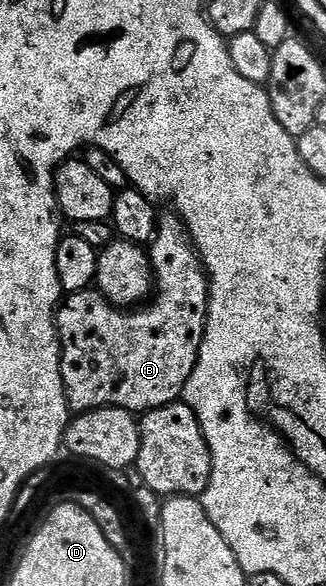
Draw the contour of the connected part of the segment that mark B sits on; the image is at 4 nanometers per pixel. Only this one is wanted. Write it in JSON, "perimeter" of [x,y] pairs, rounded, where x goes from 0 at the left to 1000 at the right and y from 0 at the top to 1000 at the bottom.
{"perimeter":[[[521,365],[491,372],[488,396],[457,416],[463,452],[482,471],[469,491],[475,505],[460,515],[423,527],[353,524],[298,493],[209,502],[184,515],[175,556],[187,587],[187,643],[193,662],[206,666],[206,693],[221,703],[356,695],[405,705],[448,705],[540,686],[561,672],[567,650],[580,650],[610,614],[610,597],[635,560],[647,478],[623,457],[623,444],[598,425],[583,394],[546,365]]]}

